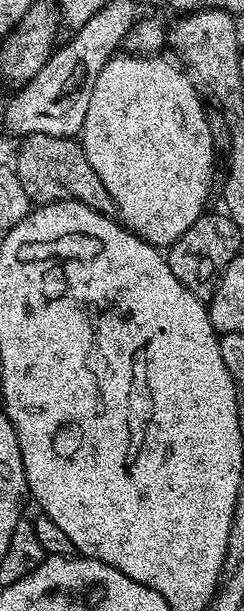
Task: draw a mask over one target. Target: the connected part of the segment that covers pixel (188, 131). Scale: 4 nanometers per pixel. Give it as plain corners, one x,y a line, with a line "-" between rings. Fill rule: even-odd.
120,53
108,60
102,73
98,73
98,82
90,97
82,146
86,161
94,165
94,173
102,177
102,185
106,185
106,193
110,193
114,201
119,222
151,247
167,249
190,229
190,225
194,225
194,221
198,221
200,215
205,214
204,202
212,187
214,148
208,111
196,92
197,84
174,64
160,58

